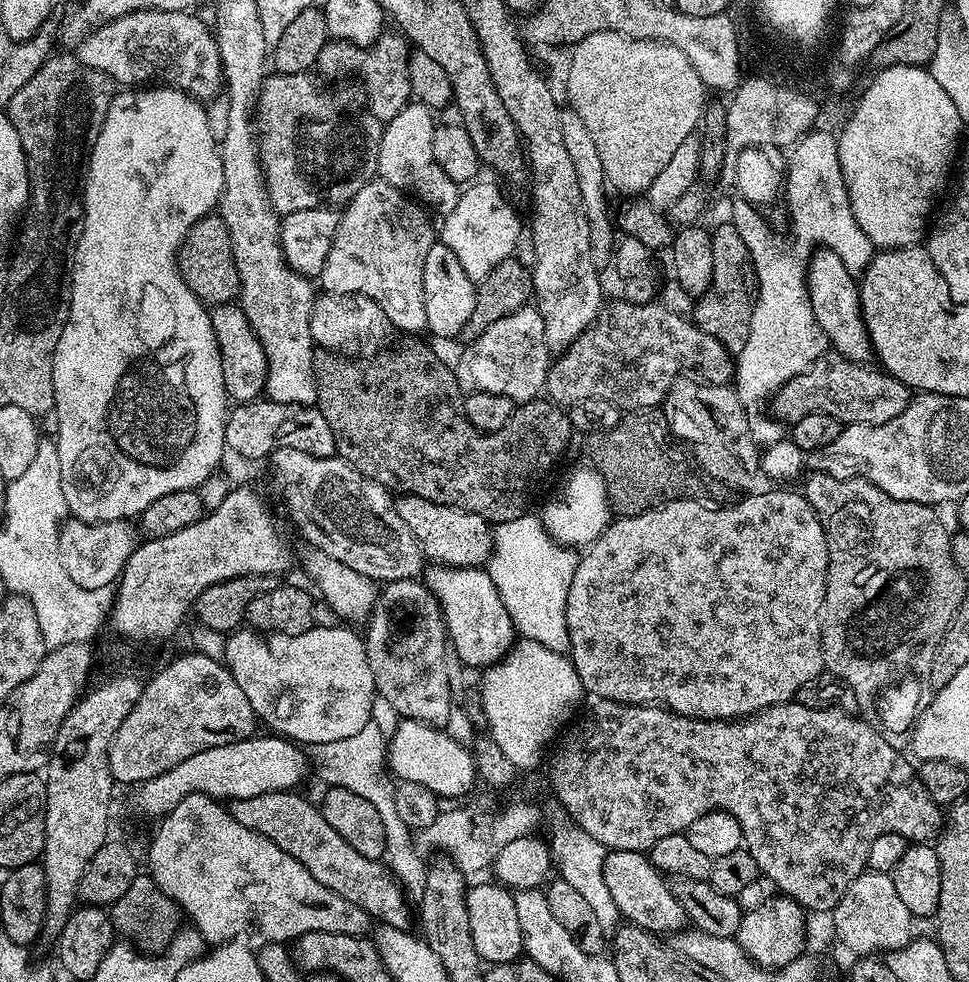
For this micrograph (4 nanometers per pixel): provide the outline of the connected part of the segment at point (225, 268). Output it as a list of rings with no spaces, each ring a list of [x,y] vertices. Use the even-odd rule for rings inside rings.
[[[219,214],[203,216],[189,230],[184,243],[180,245],[178,263],[182,278],[190,286],[192,293],[206,306],[231,304],[239,297],[240,279],[238,266],[234,262],[230,230]]]

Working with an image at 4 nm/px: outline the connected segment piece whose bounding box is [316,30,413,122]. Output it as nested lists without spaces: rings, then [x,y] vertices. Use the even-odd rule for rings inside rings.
[[[385,30],[370,45],[370,50],[359,48],[357,44],[347,44],[345,40],[330,42],[322,50],[322,54],[318,54],[316,68],[321,77],[356,78],[352,76],[364,75],[364,80],[368,83],[366,96],[370,101],[374,118],[386,122],[394,118],[394,114],[398,114],[413,99],[410,86],[410,66],[408,65],[409,55],[410,45],[404,35],[396,30],[393,32]]]

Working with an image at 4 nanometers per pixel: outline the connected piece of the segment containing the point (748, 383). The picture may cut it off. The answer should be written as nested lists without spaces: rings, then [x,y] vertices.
[[[809,131],[799,137],[804,148],[796,152],[796,168],[792,168],[792,212],[796,214],[800,236],[792,238],[790,234],[782,234],[782,226],[744,224],[739,219],[735,221],[738,234],[742,234],[742,242],[746,242],[750,250],[750,258],[756,271],[756,305],[750,318],[750,334],[734,360],[734,387],[738,398],[749,410],[755,410],[763,400],[765,403],[783,384],[790,382],[790,378],[805,372],[819,356],[825,355],[829,347],[824,331],[814,318],[814,310],[808,297],[806,273],[810,259],[809,249],[813,246],[830,249],[834,254],[838,254],[838,258],[842,258],[844,265],[853,274],[863,273],[874,255],[870,238],[862,234],[862,226],[854,222],[854,214],[846,207],[848,191],[842,178],[837,137],[833,133],[831,136],[828,132],[816,131]]]

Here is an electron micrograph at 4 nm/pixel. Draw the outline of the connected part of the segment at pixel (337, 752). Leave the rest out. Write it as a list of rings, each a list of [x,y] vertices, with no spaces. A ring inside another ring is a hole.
[[[369,721],[358,734],[351,735],[350,738],[311,745],[308,757],[324,785],[353,790],[354,794],[361,795],[378,811],[386,835],[386,850],[382,862],[399,881],[405,895],[409,899],[418,900],[425,892],[427,863],[416,849],[413,829],[402,822],[398,810],[395,809],[396,784],[386,773],[387,741],[387,735],[379,729],[378,724]]]

